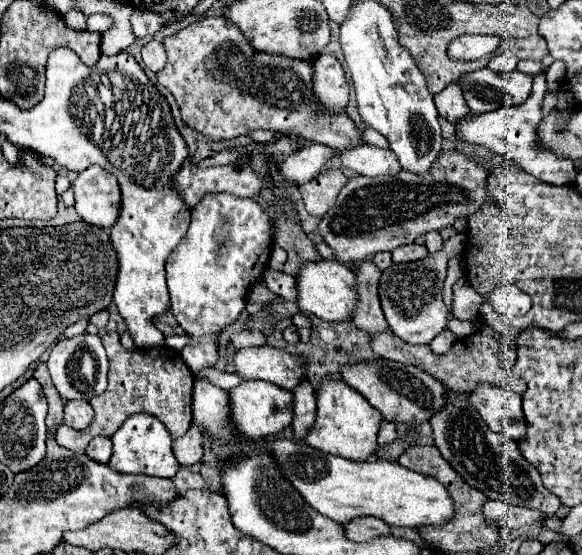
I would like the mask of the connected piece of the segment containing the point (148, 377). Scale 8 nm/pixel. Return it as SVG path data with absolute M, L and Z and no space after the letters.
M106 332L102 336L102 344L106 348L110 370L108 370L108 388L102 396L94 396L90 400L94 408L94 420L90 428L78 432L74 428L68 428L62 424L58 428L56 440L60 446L72 450L72 452L84 452L90 440L98 436L112 436L122 422L134 414L134 412L146 412L154 414L162 424L170 430L174 438L180 438L192 424L192 386L194 376L190 368L186 368L186 362L182 360L180 352L162 346L162 348L142 348L128 352L120 344L120 336L116 332Z

